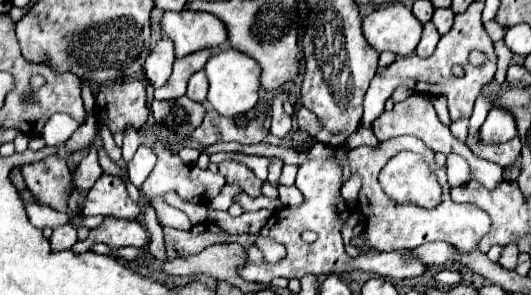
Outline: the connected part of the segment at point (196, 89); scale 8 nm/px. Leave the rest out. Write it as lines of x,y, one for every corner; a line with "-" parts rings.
201,69
201,71
197,71
195,75
191,75
189,87
187,87
187,97
193,99
193,101
205,101
207,89
209,89
207,75
205,75
205,71

